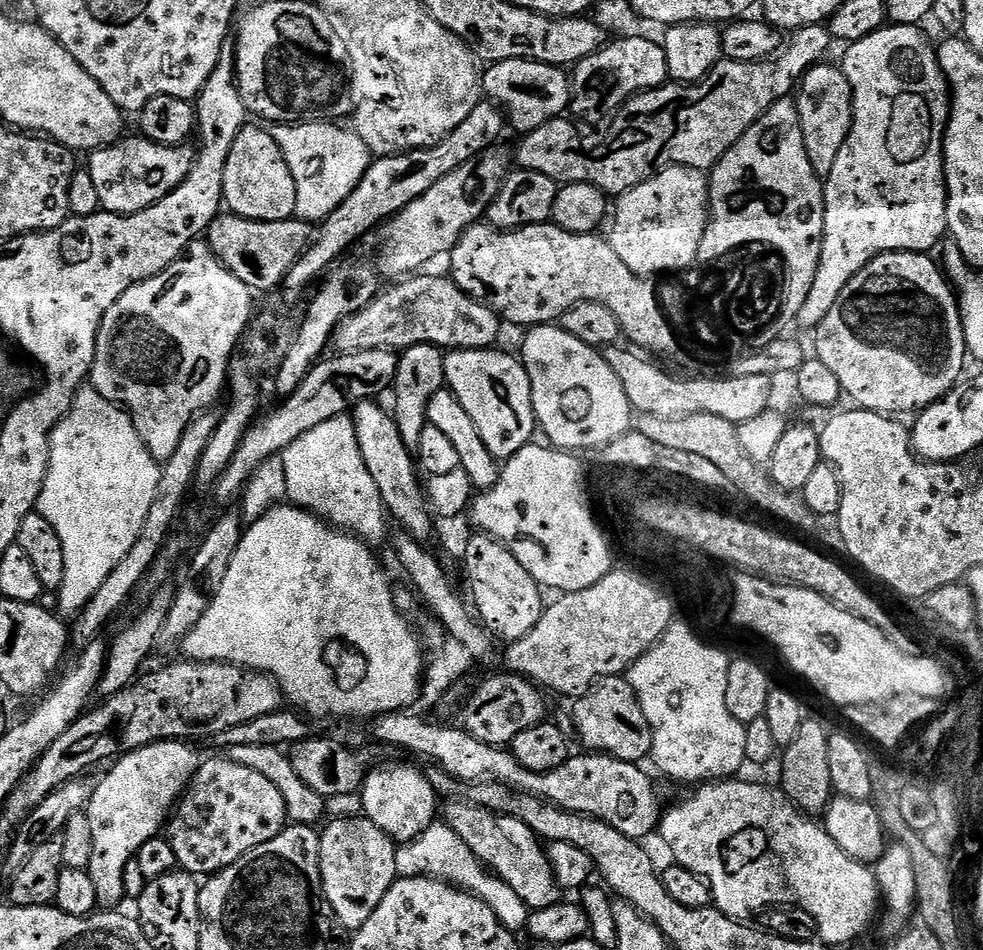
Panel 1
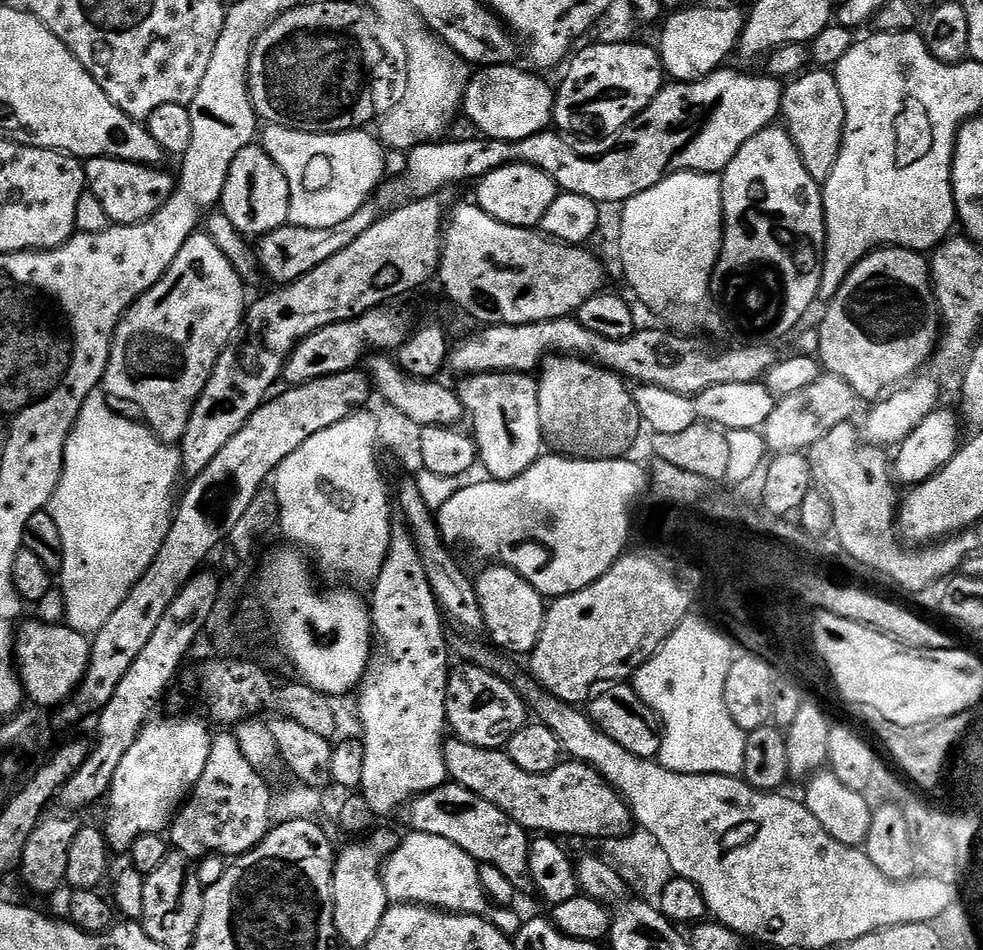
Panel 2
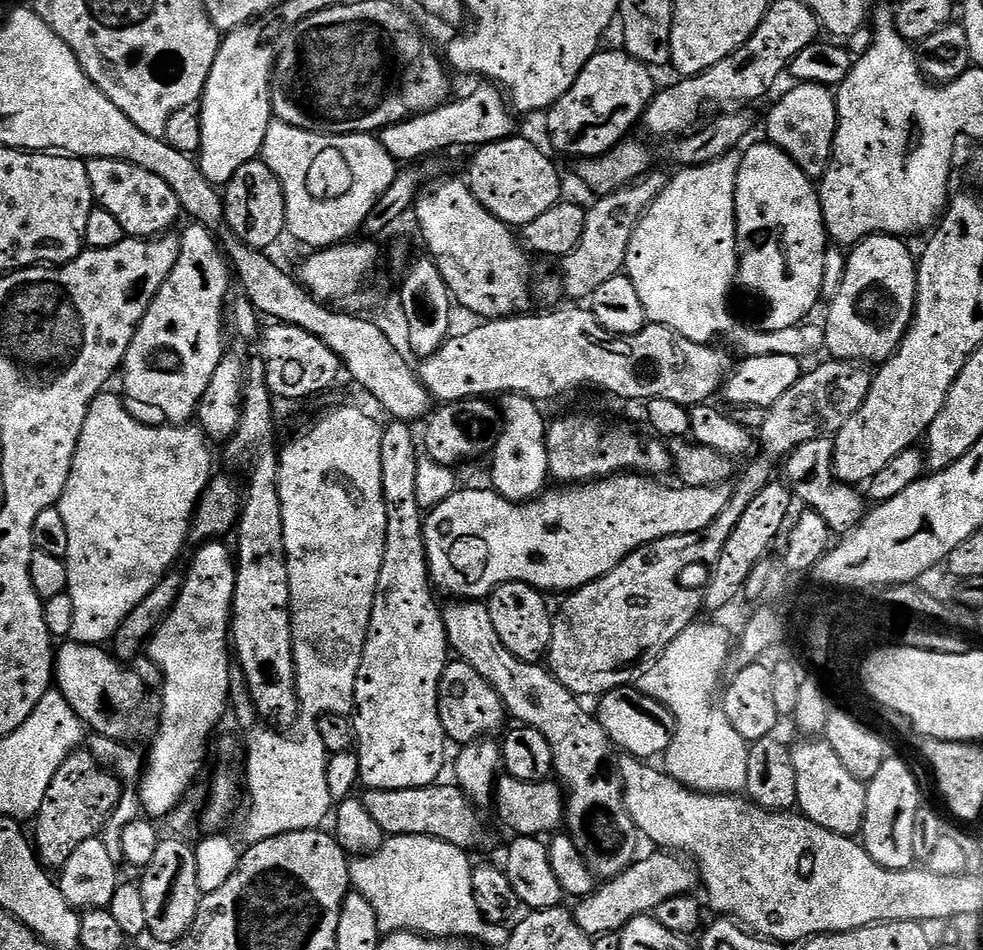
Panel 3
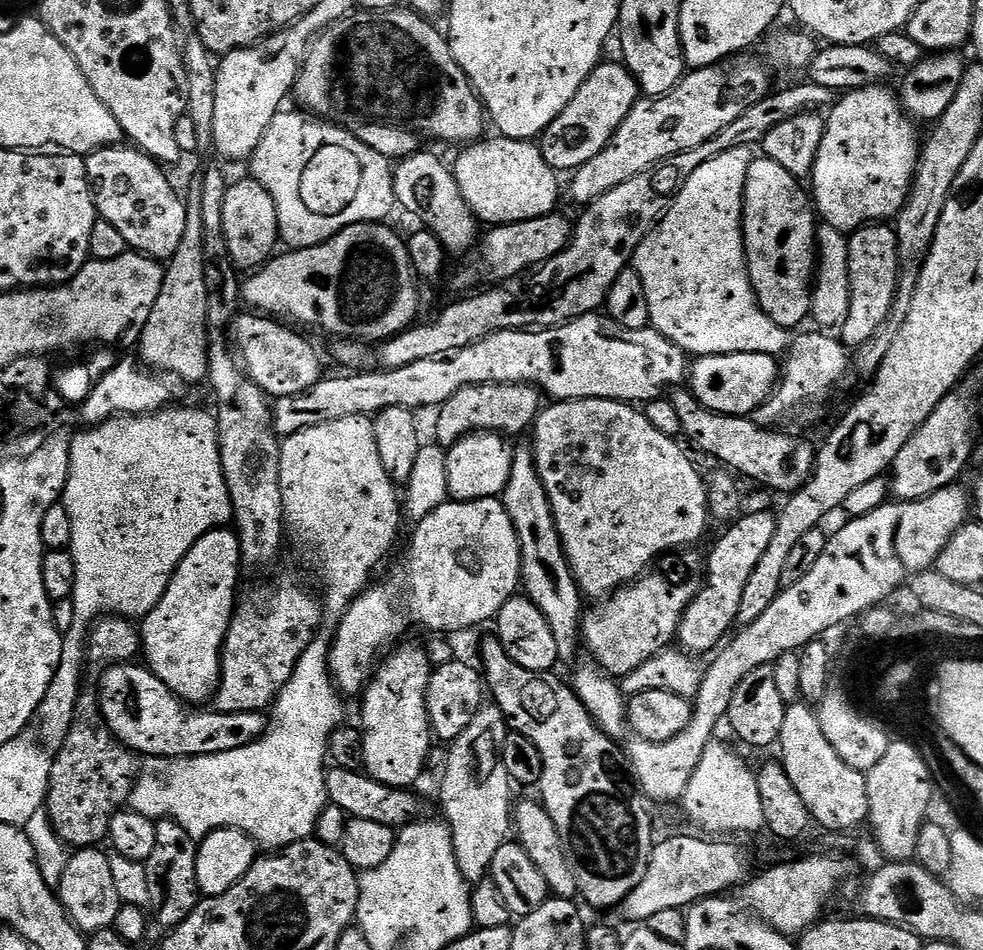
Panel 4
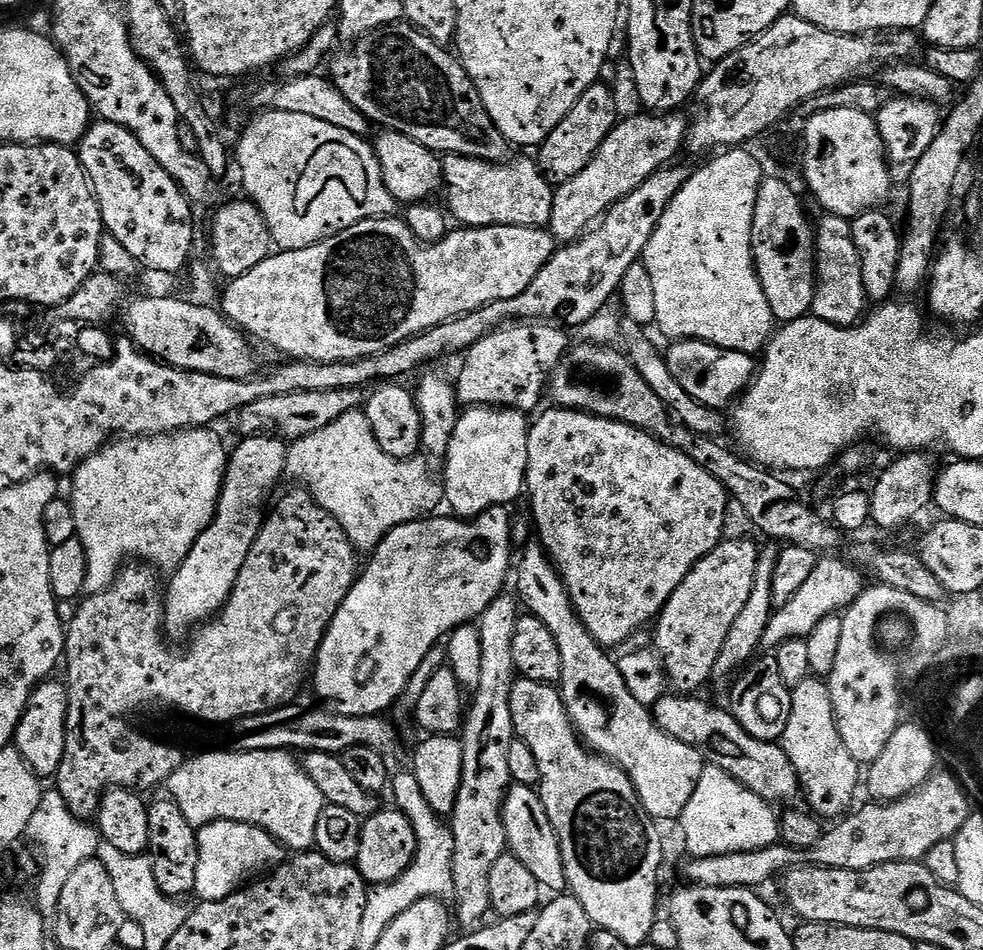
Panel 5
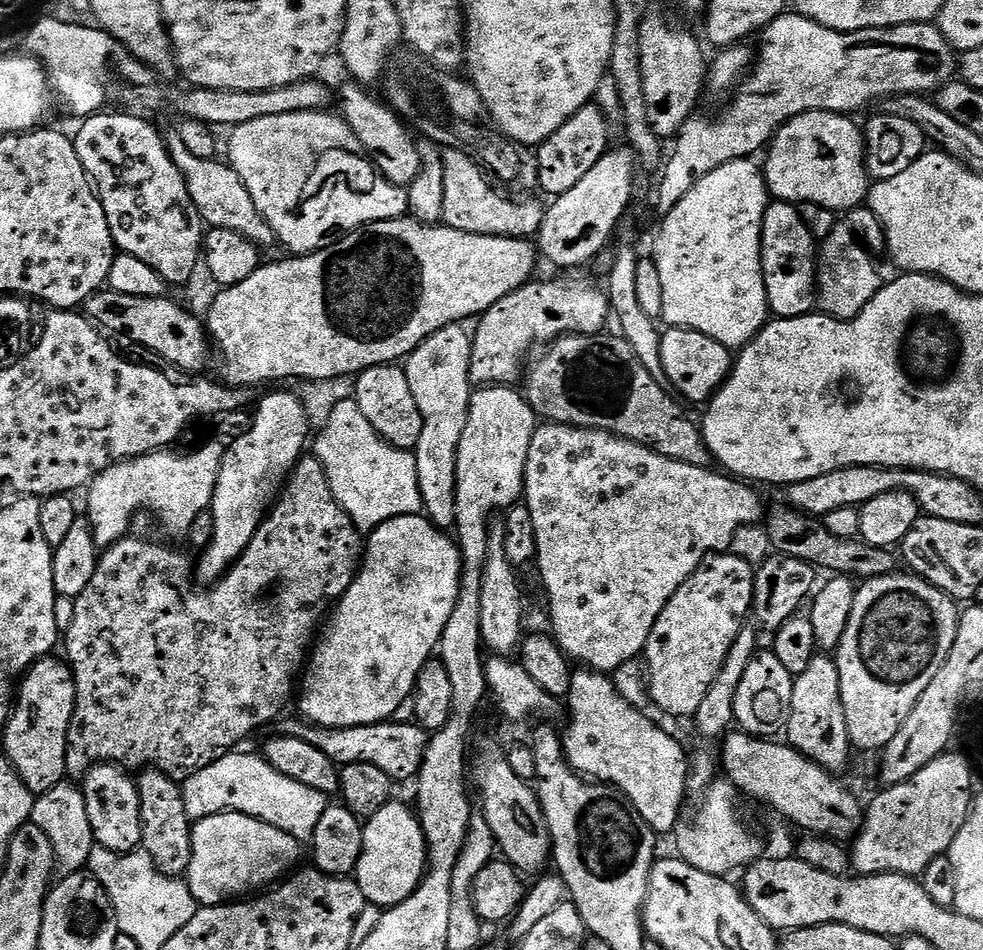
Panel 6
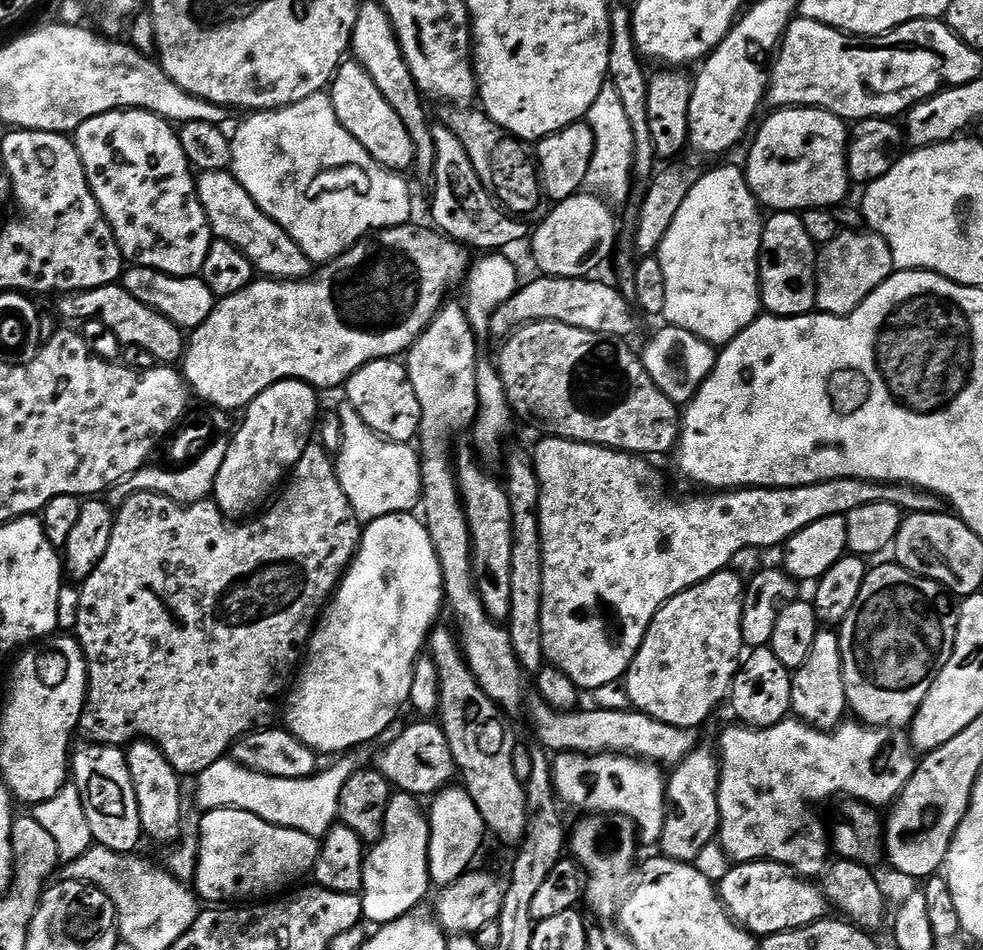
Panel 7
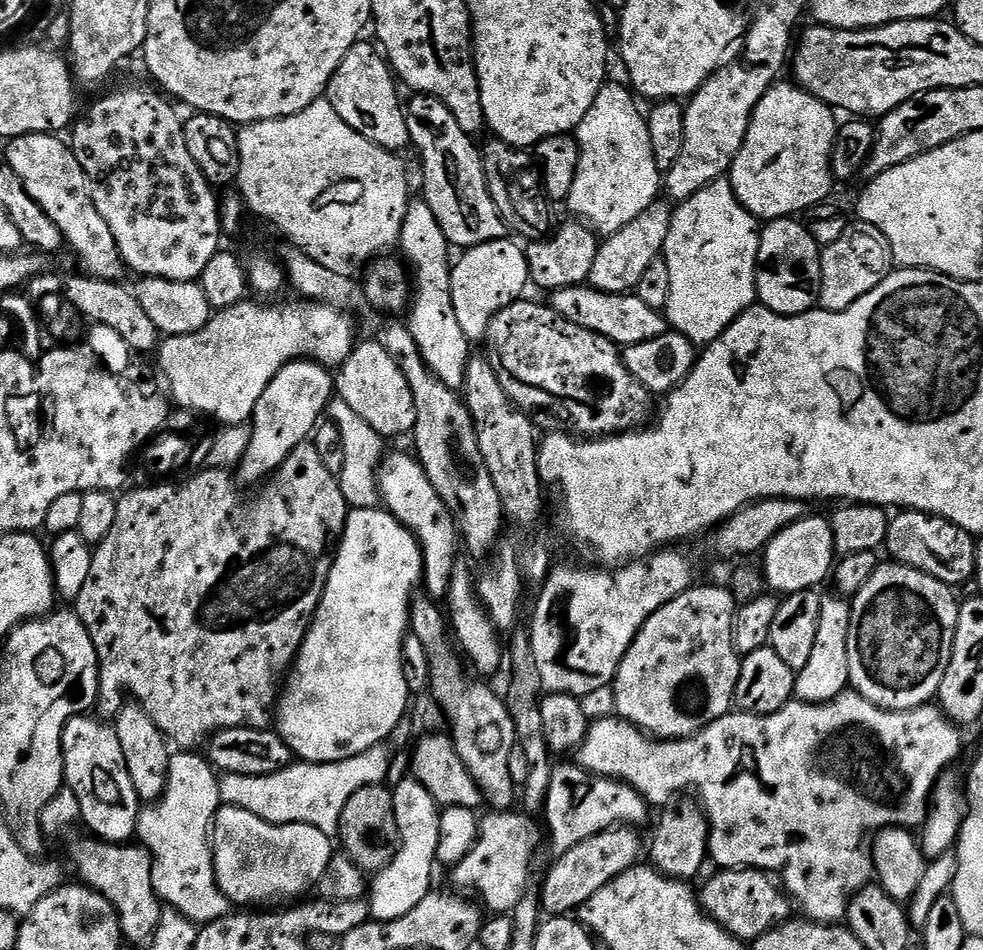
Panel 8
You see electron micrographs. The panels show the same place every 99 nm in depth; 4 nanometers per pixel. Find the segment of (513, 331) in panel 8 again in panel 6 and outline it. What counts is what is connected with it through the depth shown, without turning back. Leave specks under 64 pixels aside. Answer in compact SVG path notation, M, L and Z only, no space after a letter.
M608 335L562 336L547 345L548 353L541 360L533 364L531 361L522 380L522 395L537 417L553 424L597 428L646 446L671 460L709 467L713 459L701 425L697 421L695 424L684 413L685 405L638 362L623 336Z

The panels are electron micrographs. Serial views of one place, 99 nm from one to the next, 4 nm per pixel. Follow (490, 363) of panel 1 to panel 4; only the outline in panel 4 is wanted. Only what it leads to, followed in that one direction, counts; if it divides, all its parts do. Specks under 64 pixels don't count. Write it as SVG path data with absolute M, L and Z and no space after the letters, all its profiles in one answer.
M527 447L524 448L515 449L508 469L508 481L502 493L504 509L506 514L510 514L510 522L514 522L516 541L520 547L518 580L523 595L534 602L534 606L542 610L542 618L550 622L550 630L554 630L554 642L558 642L558 654L561 661L567 662L575 658L576 642L578 646L581 639L582 593L572 576L568 559L564 557L564 547L560 544L560 535L533 453Z

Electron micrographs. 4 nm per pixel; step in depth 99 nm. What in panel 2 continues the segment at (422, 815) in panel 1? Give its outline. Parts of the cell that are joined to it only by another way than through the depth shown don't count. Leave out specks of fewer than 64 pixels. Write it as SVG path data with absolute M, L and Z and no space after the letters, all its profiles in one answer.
M393 531L384 565L371 588L370 615L375 652L368 661L368 669L364 671L363 683L358 689L360 701L356 704L360 728L364 731L364 757L360 760L358 792L366 798L373 817L380 818L391 812L399 813L415 796L449 783L444 741L448 723L446 686L450 671L450 640L447 635L444 637L445 617L430 590L430 582L426 582L426 570L422 570L418 550L407 531Z

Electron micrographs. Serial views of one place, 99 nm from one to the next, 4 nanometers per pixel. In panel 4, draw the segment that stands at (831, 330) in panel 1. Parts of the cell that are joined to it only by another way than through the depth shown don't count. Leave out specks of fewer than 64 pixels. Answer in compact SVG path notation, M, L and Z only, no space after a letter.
M873 222L856 229L847 237L849 246L849 314L838 328L838 336L849 349L865 343L874 330L890 314L899 280L898 242L896 233L887 223Z

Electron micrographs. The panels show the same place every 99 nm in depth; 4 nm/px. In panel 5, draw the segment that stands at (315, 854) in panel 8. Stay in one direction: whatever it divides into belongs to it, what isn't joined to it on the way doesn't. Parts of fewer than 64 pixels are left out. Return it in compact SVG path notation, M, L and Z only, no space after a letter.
M219 818L213 820L213 824L208 824L204 829L202 827L199 829L196 838L198 842L198 868L194 878L194 892L195 895L200 895L201 901L224 900L227 896L233 896L235 892L239 892L249 882L263 877L279 864L284 863L286 859L284 845L277 842L266 830L262 830L253 824L230 822Z

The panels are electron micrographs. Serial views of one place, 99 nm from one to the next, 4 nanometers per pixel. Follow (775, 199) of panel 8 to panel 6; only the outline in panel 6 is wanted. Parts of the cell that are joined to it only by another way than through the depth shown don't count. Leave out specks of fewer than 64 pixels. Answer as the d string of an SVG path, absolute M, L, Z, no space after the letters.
M807 112L786 122L767 145L768 157L762 160L764 180L769 193L777 201L791 202L797 206L802 201L818 202L818 206L831 208L837 214L847 213L849 208L861 207L870 191L868 167L864 165L864 133L853 117L839 112Z

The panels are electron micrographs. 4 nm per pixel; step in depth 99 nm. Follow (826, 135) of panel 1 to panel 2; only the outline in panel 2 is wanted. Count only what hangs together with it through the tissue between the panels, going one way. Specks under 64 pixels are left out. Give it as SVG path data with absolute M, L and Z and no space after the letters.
M828 70L812 71L805 71L795 77L785 87L780 115L783 127L788 129L794 146L798 146L798 154L802 158L802 166L806 166L810 178L814 178L817 182L822 182L826 178L830 178L830 170L834 170L834 162L838 162L838 150L842 146L844 127L846 126L846 106L842 106L842 90L838 90L838 82L835 75Z

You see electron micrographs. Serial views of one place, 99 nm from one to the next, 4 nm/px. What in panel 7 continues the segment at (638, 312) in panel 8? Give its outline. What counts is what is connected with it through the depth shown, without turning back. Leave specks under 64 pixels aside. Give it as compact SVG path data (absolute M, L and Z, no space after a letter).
M537 275L529 284L521 283L516 293L497 307L492 316L491 335L504 338L517 326L533 320L557 320L566 326L578 326L607 336L631 337L636 328L636 316L630 300L611 283L603 284L597 278L554 278Z

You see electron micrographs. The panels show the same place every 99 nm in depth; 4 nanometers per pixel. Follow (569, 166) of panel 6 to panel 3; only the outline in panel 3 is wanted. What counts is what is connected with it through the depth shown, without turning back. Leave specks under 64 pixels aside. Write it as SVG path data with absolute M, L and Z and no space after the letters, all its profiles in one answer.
M597 50L582 66L574 86L562 94L557 104L547 109L548 140L552 143L553 153L561 152L564 156L575 158L591 158L609 152L615 144L629 135L632 127L641 123L643 114L648 109L648 104L658 91L658 83L652 77L653 69L649 65L638 62L623 50Z

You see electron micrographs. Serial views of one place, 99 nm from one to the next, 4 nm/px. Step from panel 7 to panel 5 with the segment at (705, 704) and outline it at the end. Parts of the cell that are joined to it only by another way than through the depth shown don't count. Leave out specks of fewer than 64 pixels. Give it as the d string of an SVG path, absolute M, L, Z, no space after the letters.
M751 539L721 540L710 554L706 554L682 578L682 582L670 594L666 606L654 621L656 644L654 651L664 663L667 683L672 684L677 693L696 694L704 683L712 680L714 662L726 642L726 633L734 623L734 618L746 606L750 590L756 577L756 560L761 554L759 547L752 545Z

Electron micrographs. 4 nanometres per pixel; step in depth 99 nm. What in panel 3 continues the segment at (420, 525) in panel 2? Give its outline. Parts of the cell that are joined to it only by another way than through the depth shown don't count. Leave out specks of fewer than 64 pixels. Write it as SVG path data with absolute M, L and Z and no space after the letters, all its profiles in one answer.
M456 600L445 603L442 608L446 638L449 649L464 663L469 664L502 698L504 711L512 716L517 725L538 730L546 742L550 742L552 751L552 766L566 796L566 834L574 842L578 854L588 863L593 876L601 881L613 880L618 874L626 871L637 859L636 847L642 844L636 831L636 824L624 805L624 781L620 779L617 761L612 761L614 745L612 740L602 730L600 721L591 711L583 708L581 701L560 684L558 678L540 662L525 662L518 659L506 646L502 646L502 638L494 630L494 622L490 622L487 603L473 600Z

